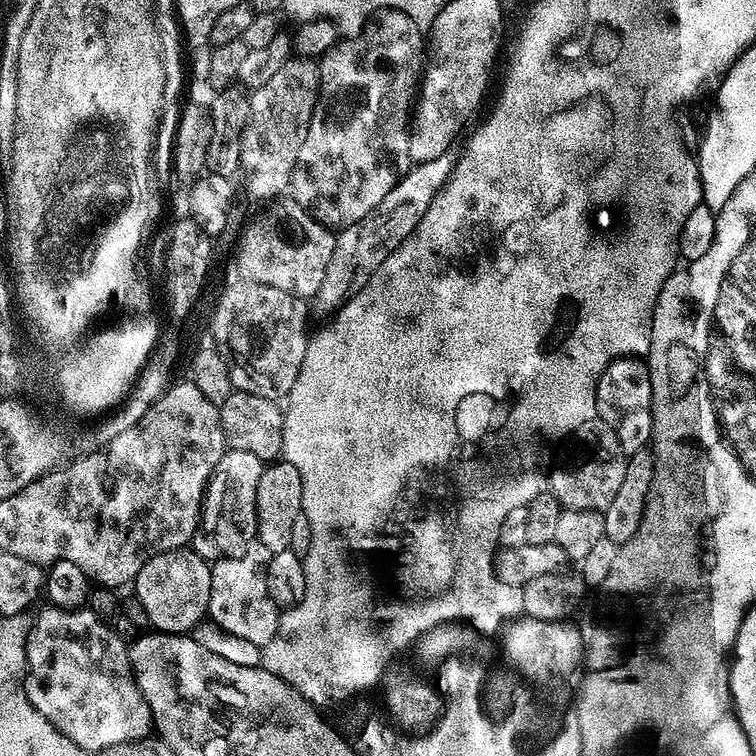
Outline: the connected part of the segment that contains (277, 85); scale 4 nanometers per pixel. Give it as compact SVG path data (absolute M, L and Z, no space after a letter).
M289 58L266 86L251 93L252 101L246 109L248 121L240 139L240 172L245 190L254 199L272 202L291 189L298 150L306 142L306 130L319 90L319 63L312 58Z

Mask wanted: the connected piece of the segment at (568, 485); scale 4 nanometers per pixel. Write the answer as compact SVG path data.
M603 422L583 424L572 435L567 437L564 453L556 460L556 465L551 465L546 476L546 484L558 498L561 509L594 510L600 512L610 506L614 494L620 489L622 478L626 474L625 456L620 448L618 438Z

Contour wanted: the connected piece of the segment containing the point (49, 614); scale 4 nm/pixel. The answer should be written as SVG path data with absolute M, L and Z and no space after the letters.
M44 606L34 616L26 642L25 658L27 672L24 693L28 700L70 742L74 742L85 754L98 754L101 749L114 744L131 744L133 740L145 739L153 731L152 715L146 698L136 685L132 675L132 663L128 661L129 645L116 633L115 627L97 618L83 608L57 608Z

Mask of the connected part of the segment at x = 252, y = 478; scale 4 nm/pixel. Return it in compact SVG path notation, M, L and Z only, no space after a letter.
M228 448L224 457L214 466L208 486L204 489L204 502L200 510L200 523L192 535L190 547L203 560L215 562L227 556L243 553L248 543L256 540L256 503L258 478L262 478L265 461L250 450Z

